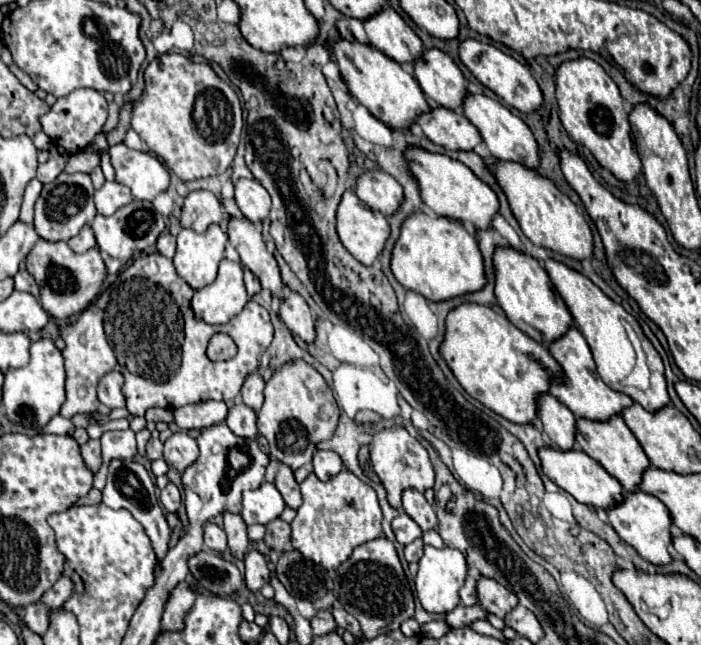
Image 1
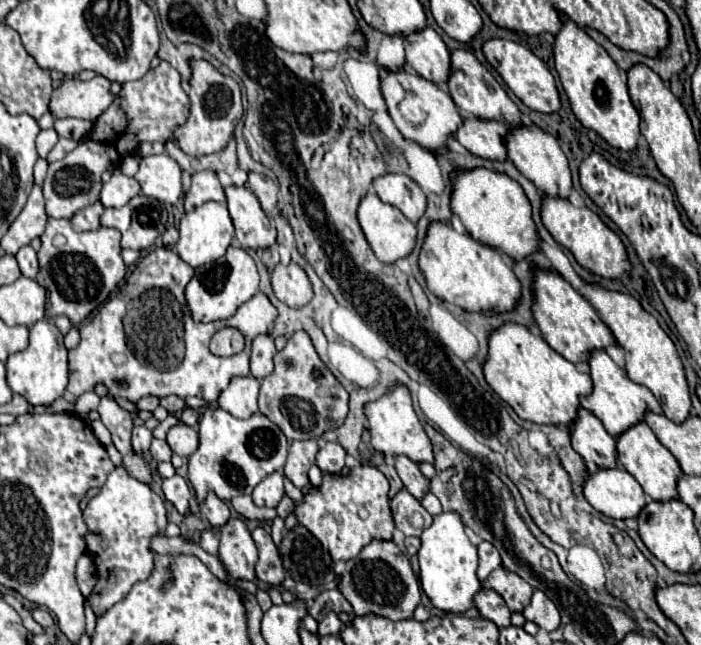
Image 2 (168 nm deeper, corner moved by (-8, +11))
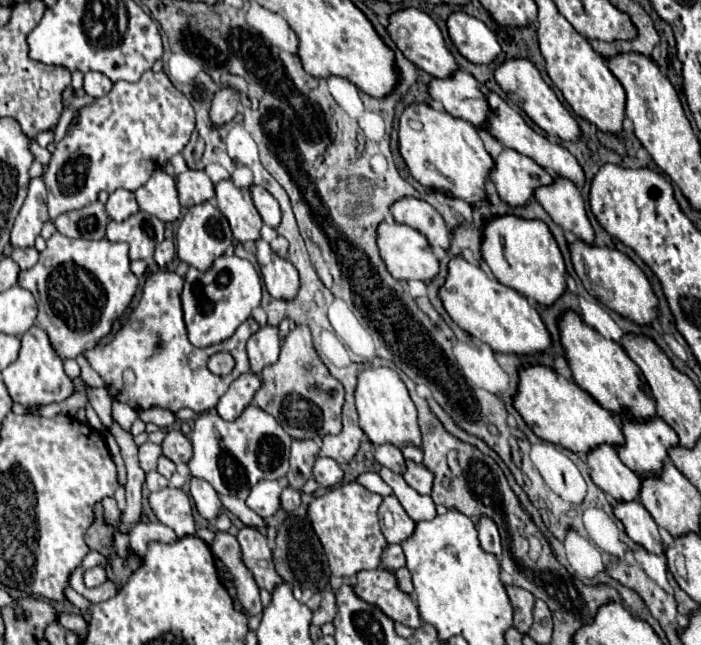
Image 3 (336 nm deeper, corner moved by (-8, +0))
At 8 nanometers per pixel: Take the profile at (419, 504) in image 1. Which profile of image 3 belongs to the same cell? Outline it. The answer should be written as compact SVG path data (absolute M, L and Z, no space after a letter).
M384 444L384 446L376 446L376 460L382 464L382 466L386 466L386 468L390 468L394 474L404 474L404 464L406 464L406 460L404 460L404 456L402 456L402 452L396 448L396 446L390 446L390 444Z

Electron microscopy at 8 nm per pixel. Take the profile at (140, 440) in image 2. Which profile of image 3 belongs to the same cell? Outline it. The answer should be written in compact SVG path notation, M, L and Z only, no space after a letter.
M144 442L144 444L138 448L138 462L140 462L140 468L142 468L144 472L156 470L156 460L158 460L160 454L162 454L162 448L160 448L158 444Z

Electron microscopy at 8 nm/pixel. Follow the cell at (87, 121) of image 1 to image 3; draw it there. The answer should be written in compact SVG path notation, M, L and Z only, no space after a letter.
M88 72L84 76L84 92L92 96L104 96L112 88L112 82L100 72Z

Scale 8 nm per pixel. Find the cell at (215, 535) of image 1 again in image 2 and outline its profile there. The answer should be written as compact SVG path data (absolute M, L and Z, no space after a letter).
M212 491L202 501L200 513L210 521L212 527L222 527L224 521L230 519L230 507L226 505L226 501L216 497L216 493L212 493Z

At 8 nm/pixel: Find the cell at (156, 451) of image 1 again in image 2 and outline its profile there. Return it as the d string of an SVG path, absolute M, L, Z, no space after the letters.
M154 439L152 441L152 447L150 447L150 453L156 461L170 461L172 457L172 449L168 447L166 441L160 441L160 439Z

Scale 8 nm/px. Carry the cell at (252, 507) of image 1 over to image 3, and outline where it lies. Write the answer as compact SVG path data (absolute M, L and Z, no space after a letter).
M262 480L252 488L246 504L262 518L274 516L280 508L280 492L282 492L282 486L278 482Z

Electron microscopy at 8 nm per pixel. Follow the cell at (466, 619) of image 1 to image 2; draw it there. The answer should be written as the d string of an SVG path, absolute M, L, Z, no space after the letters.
M482 589L476 595L476 609L482 613L482 617L494 621L498 627L510 627L510 609L504 603L504 599L492 591L492 589Z

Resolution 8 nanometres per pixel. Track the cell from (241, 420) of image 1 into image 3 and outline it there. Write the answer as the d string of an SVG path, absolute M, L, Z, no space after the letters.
M252 372L236 378L230 384L228 392L218 400L216 412L228 422L236 420L236 416L240 416L240 412L244 412L244 408L248 404L252 404L254 394L258 392L258 388L260 388L260 378Z

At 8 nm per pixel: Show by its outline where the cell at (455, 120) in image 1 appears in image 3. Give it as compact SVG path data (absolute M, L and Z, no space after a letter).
M502 148L502 152L494 158L490 180L496 186L500 198L512 206L518 206L532 198L534 188L550 184L552 176L532 158L512 148Z

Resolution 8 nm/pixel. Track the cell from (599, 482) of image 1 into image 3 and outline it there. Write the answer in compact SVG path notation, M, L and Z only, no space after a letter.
M618 500L614 506L614 516L622 522L626 534L640 546L648 548L654 554L662 554L662 540L658 534L658 526L650 512L638 502Z

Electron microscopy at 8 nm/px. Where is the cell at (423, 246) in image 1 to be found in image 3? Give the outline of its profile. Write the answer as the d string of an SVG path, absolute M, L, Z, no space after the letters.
M454 256L448 262L446 282L438 288L438 296L448 312L448 316L472 338L488 344L498 352L532 354L544 352L550 346L550 334L530 300L490 278L478 264L468 262L464 256Z

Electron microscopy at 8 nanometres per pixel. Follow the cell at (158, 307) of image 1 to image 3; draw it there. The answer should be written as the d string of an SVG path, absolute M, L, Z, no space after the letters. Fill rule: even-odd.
M168 270L150 272L142 288L142 298L132 308L132 312L128 314L120 330L112 336L112 340L84 352L86 360L100 374L106 390L114 396L114 400L124 402L134 410L148 410L158 406L172 412L178 412L180 408L192 408L196 414L202 414L218 404L218 398L238 376L250 372L244 344L248 342L252 332L260 328L260 324L254 318L248 318L244 320L244 324L240 324L240 328L236 328L236 332L228 340L214 344L212 348L196 348L186 336L180 304L182 288L184 276ZM222 350L230 352L236 360L236 366L228 376L216 376L206 366L208 358ZM126 368L134 372L134 382L124 382Z

